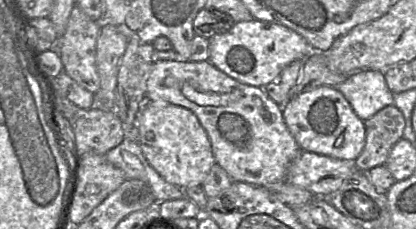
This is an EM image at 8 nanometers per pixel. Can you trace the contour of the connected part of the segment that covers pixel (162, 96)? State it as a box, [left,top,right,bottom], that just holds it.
[146,60,304,187]

